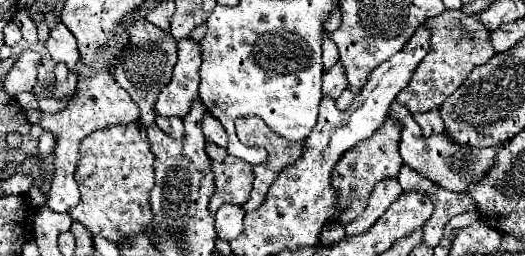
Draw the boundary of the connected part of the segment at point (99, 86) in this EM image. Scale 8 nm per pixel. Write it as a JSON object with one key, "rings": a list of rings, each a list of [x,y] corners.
{"rings":[[[99,71],[93,77],[79,77],[75,101],[71,101],[59,113],[43,114],[39,124],[45,131],[53,133],[53,137],[55,137],[55,151],[53,151],[53,157],[55,157],[53,167],[55,169],[51,175],[51,185],[49,185],[49,195],[47,195],[47,205],[53,211],[68,212],[81,199],[79,189],[73,187],[75,185],[73,171],[80,159],[79,146],[83,137],[91,135],[97,129],[105,129],[111,123],[131,123],[131,121],[139,121],[139,107],[129,97],[129,93],[125,89],[121,89],[107,71]]]}

